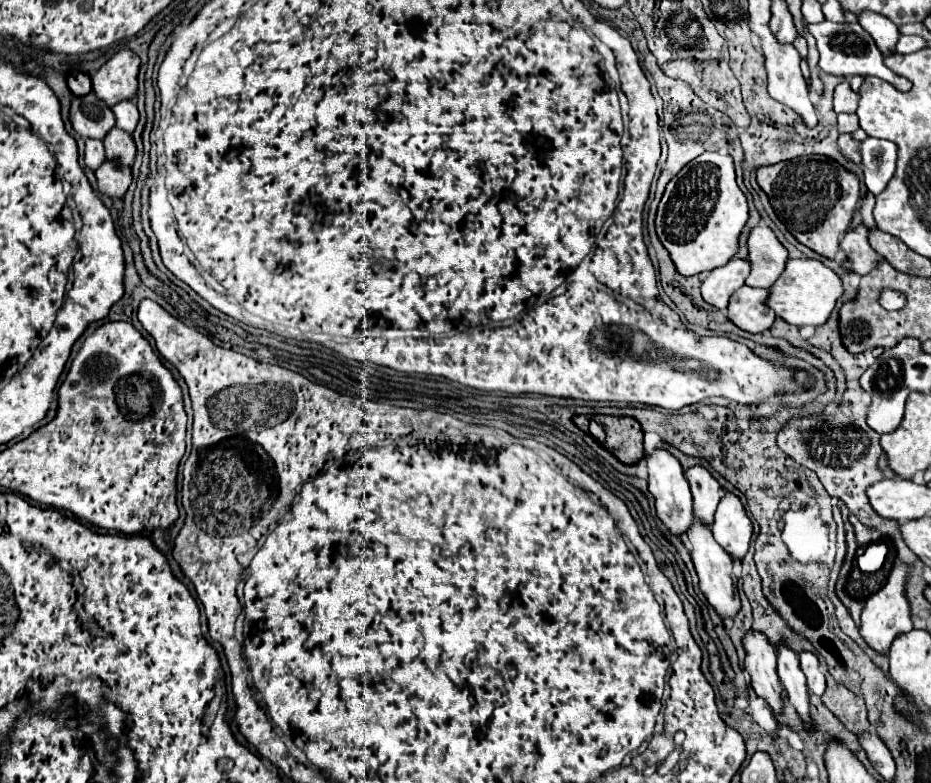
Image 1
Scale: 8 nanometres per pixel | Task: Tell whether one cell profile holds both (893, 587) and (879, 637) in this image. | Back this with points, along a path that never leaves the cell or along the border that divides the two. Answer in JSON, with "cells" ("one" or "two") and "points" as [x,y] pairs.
{"cells":"one","points":[[887,614]]}

